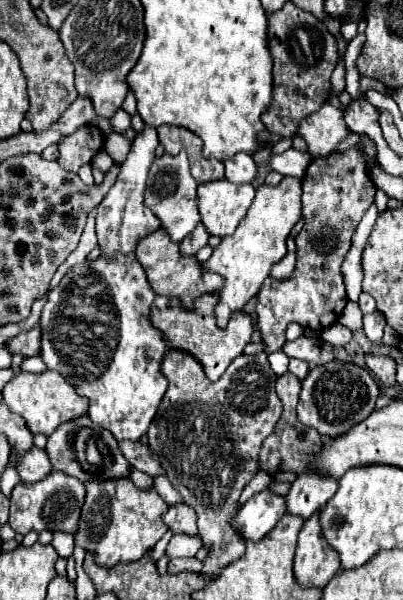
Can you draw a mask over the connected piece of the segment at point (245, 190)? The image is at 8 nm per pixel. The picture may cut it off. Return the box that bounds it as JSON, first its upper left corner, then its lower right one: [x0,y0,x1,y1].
[199,179,255,235]

